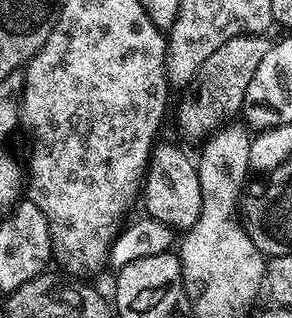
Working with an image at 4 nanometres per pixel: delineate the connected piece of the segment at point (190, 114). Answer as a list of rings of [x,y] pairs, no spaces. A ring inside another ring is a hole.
[[[265,32],[241,33],[239,37],[228,39],[228,43],[216,47],[216,51],[212,51],[212,55],[204,59],[189,86],[191,89],[182,99],[182,125],[190,136],[205,138],[218,127],[229,105],[246,101],[248,83],[252,83],[252,75],[256,75],[260,59],[268,55],[272,44],[271,38],[267,37]]]

